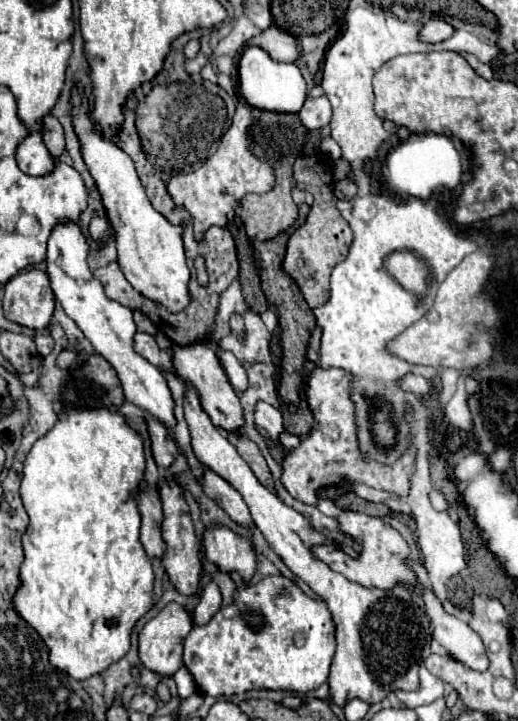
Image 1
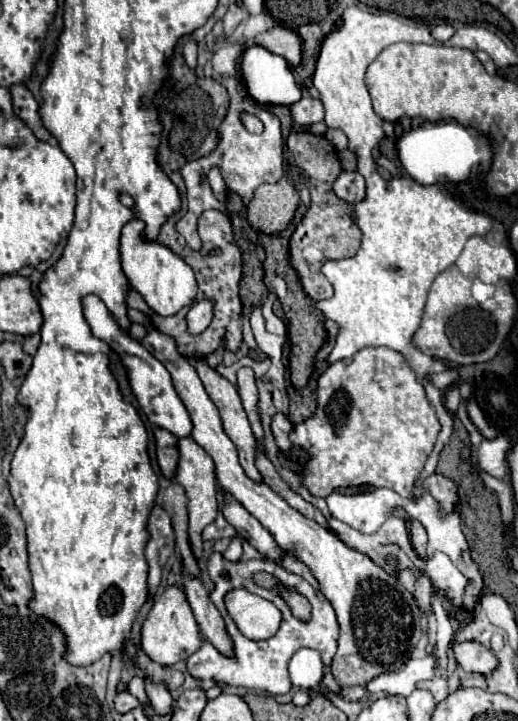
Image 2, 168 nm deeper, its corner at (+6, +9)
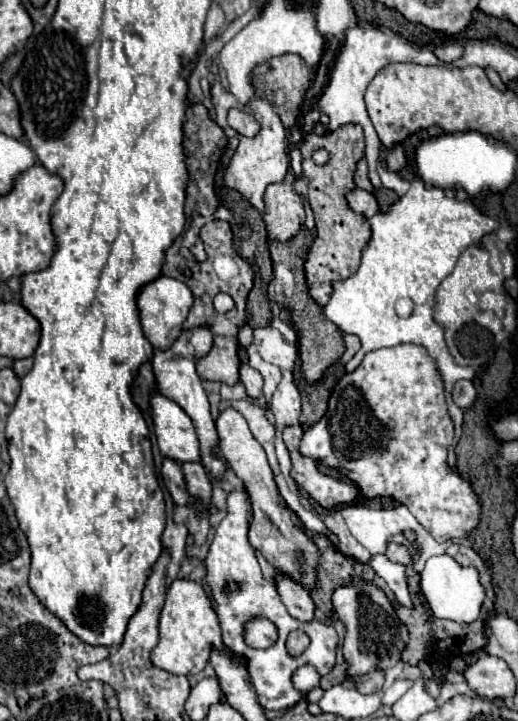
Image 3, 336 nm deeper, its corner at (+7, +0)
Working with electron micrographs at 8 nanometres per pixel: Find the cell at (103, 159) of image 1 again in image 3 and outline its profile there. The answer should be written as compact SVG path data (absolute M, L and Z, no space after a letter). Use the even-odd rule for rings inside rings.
M158 276L156 280L152 280L152 282L148 282L146 286L140 288L136 302L138 302L140 318L142 318L144 336L148 338L148 342L154 348L164 350L164 348L170 348L170 344L180 336L182 322L188 316L188 310L194 302L194 296L182 280L176 280L176 278L170 278L170 276Z

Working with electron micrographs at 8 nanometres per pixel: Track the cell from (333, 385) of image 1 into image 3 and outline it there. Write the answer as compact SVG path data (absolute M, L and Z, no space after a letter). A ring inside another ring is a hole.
M400 344L400 346L394 346L394 348L382 348L382 350L374 350L370 354L364 356L362 364L350 372L350 374L344 374L338 384L334 386L332 394L330 394L330 400L328 400L328 410L326 414L312 426L304 432L302 436L302 444L300 444L300 452L302 456L308 456L308 458L314 458L316 462L320 464L328 464L330 468L336 468L340 474L344 474L350 482L354 482L362 496L366 498L376 498L376 496L390 496L394 498L396 502L408 506L408 510L414 514L414 518L418 520L418 524L428 530L432 534L434 540L438 542L448 542L452 538L464 538L470 534L470 530L474 530L478 526L478 520L480 520L480 506L478 506L478 498L476 494L472 492L470 484L460 478L456 472L452 472L448 466L446 466L446 452L448 452L448 446L454 438L454 426L452 426L452 420L448 416L448 408L446 408L446 402L444 402L444 392L442 392L442 380L436 372L436 364L434 360L426 354L426 350L422 346L414 346L414 344Z

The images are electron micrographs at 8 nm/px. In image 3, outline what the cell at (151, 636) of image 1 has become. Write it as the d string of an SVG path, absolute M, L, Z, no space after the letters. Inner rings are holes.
M174 580L166 592L166 602L160 612L160 640L150 654L150 660L156 668L162 668L172 674L198 674L204 670L210 658L210 648L216 646L225 654L232 654L236 660L246 666L246 659L229 651L220 638L218 618L210 606L210 600L204 588L192 580Z

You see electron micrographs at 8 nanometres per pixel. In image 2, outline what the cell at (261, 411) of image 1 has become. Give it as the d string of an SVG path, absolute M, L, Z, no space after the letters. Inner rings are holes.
M277 413L277 415L273 417L271 431L273 431L273 435L275 435L277 445L281 447L281 451L283 451L283 453L289 453L289 455L285 455L287 459L295 459L295 457L293 457L293 443L289 441L291 429L293 429L293 425L291 425L291 421L289 421L283 413Z

